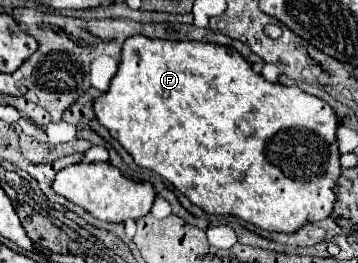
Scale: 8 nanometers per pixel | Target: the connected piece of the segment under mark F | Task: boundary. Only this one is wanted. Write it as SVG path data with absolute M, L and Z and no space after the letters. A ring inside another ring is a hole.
M147 36L127 38L123 46L123 54L121 54L119 72L111 80L109 90L95 100L95 114L97 114L97 120L109 130L109 134L133 156L137 166L149 168L157 172L159 176L163 176L179 192L183 192L191 200L191 204L199 206L207 214L231 214L231 216L237 216L269 232L293 234L309 222L319 222L319 220L329 218L337 202L335 186L341 176L341 164L339 164L341 154L339 154L337 136L335 136L337 126L339 126L339 118L335 110L321 98L311 96L295 86L289 88L289 86L267 82L261 74L255 74L253 68L245 62L245 58L233 48L219 46L219 44L205 44L205 42L157 40L157 38L147 38Z

